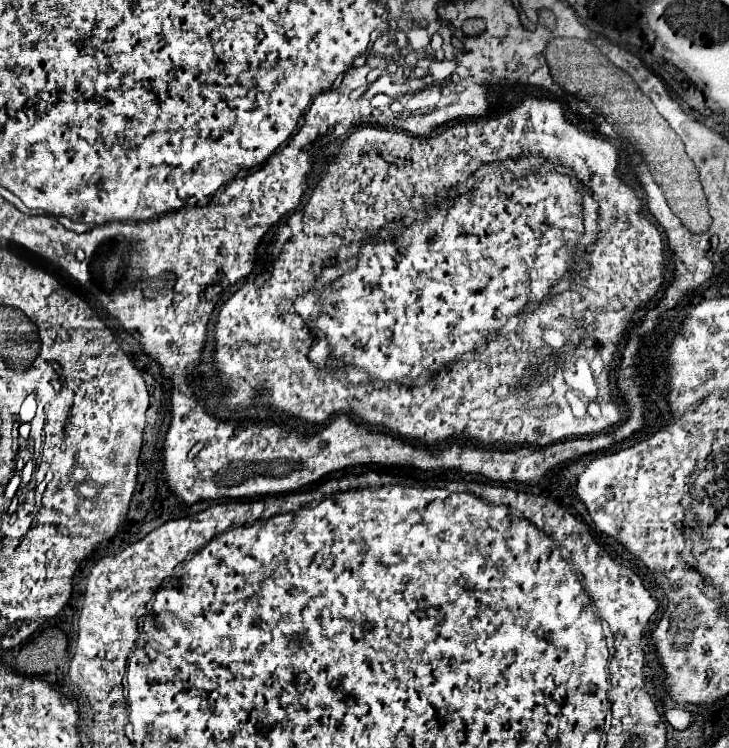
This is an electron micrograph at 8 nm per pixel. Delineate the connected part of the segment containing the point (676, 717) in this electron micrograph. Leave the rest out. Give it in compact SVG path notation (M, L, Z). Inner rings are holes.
M672 707L672 709L668 709L664 713L664 717L674 729L686 729L690 725L690 721L692 721L692 713L688 709L684 709L684 707Z

